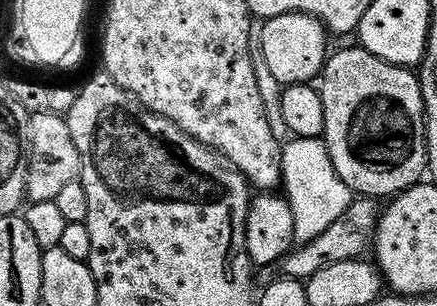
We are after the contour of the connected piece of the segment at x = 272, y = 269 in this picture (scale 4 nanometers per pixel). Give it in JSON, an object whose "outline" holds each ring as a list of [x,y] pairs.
{"outline":[[[365,196],[355,197],[349,204],[349,208],[338,216],[322,234],[306,244],[293,247],[290,252],[278,257],[271,264],[259,267],[256,274],[257,283],[263,286],[281,277],[305,280],[310,278],[312,272],[318,271],[329,263],[338,263],[340,260],[359,257],[364,253],[362,251],[365,248],[367,251],[369,242],[373,237],[377,215],[378,204],[375,199]]]}

